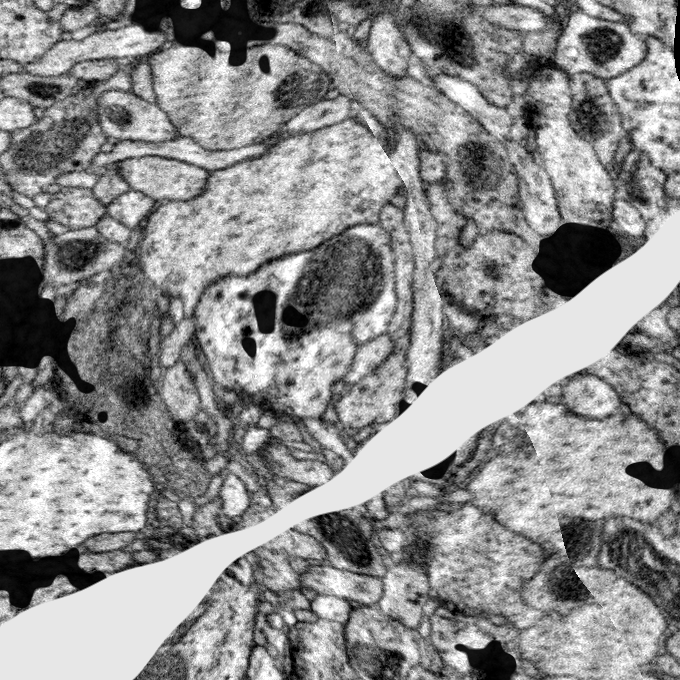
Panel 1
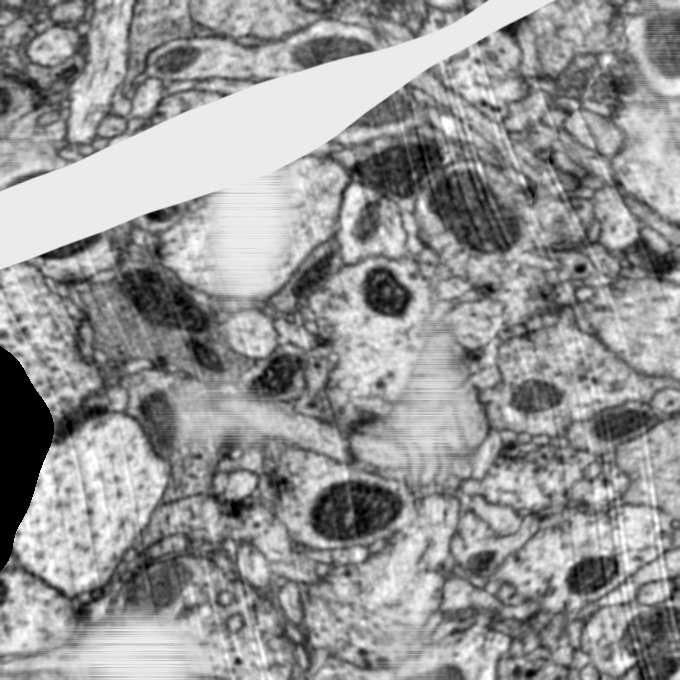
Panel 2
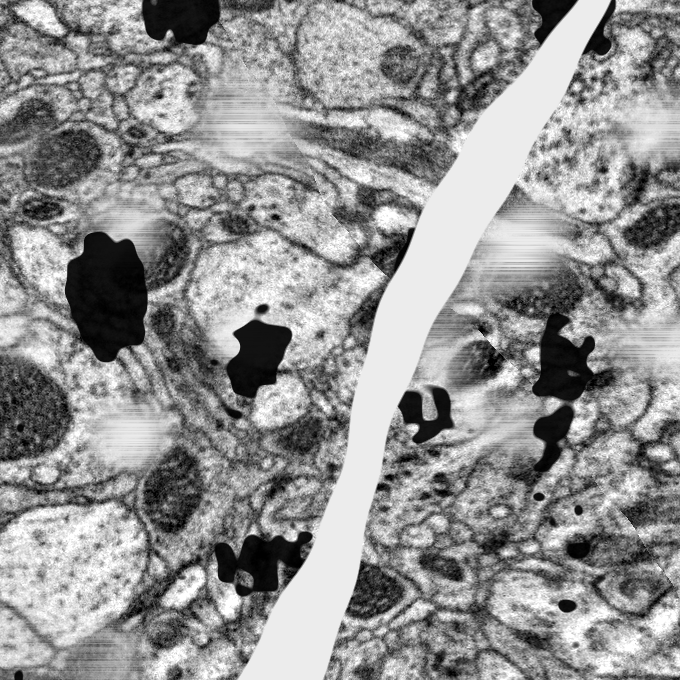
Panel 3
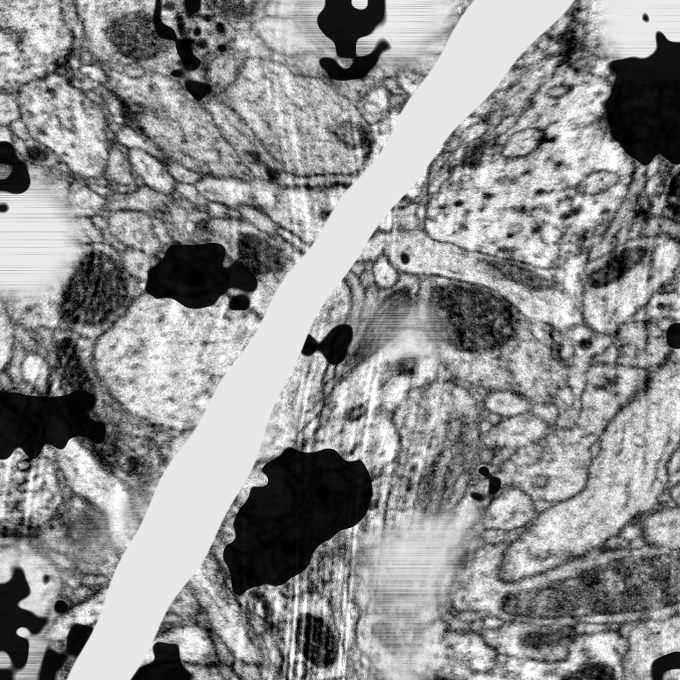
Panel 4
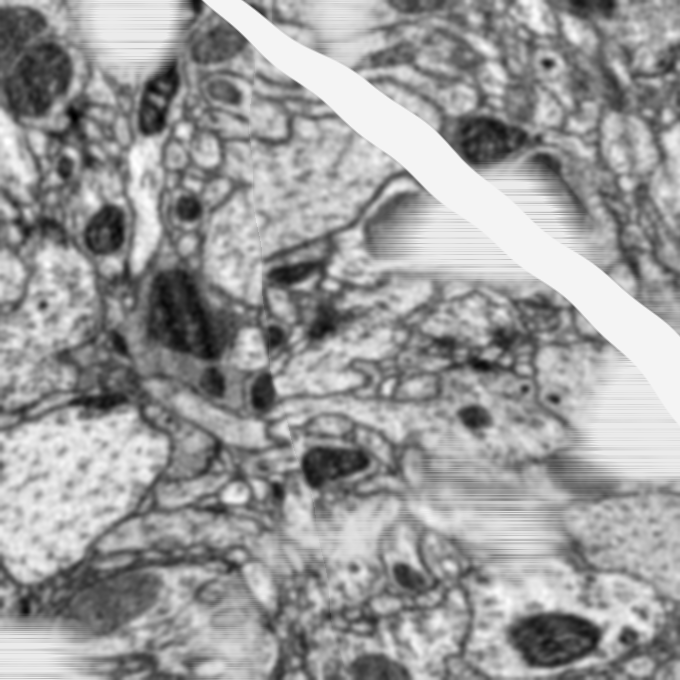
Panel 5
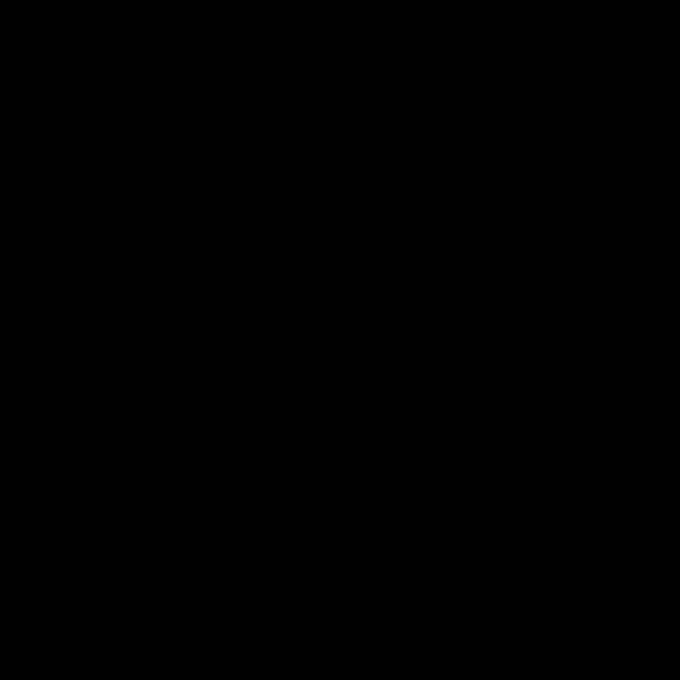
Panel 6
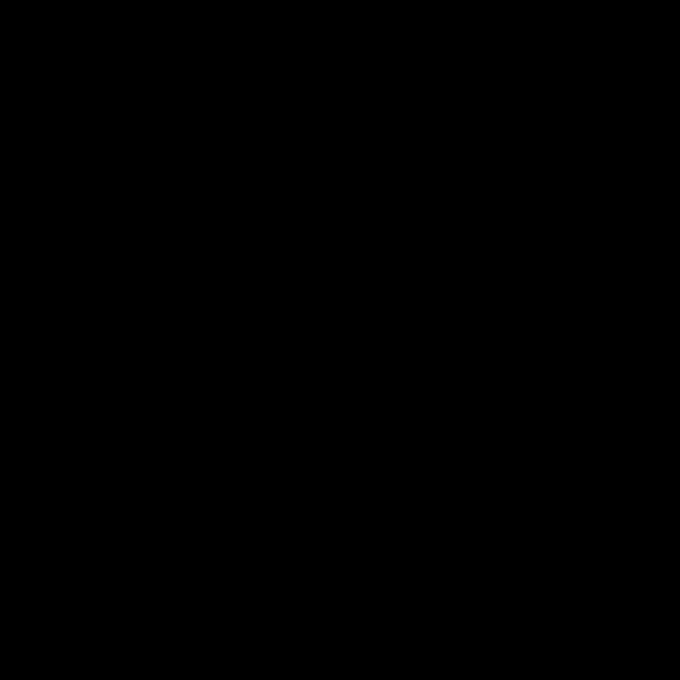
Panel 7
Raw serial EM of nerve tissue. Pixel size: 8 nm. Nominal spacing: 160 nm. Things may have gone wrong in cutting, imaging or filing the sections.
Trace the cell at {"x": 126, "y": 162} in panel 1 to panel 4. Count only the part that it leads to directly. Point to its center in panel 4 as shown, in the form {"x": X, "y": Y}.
{"x": 272, "y": 274}

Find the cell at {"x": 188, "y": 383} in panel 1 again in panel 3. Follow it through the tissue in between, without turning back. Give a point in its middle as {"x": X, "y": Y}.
{"x": 280, "y": 401}

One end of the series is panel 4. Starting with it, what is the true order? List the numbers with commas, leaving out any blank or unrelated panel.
4, 3, 2, 5, 1

